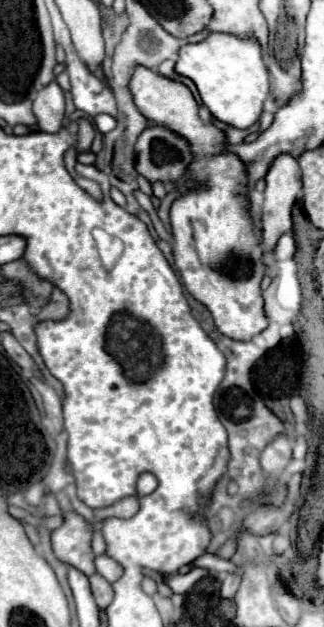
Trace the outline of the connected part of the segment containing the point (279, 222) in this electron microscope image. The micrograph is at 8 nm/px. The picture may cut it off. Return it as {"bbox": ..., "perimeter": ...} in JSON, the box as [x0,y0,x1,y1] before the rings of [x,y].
{"bbox":[263,153,301,249],"perimeter":[[[279,153],[265,175],[265,201],[263,201],[263,245],[273,249],[277,239],[285,233],[291,231],[291,207],[301,191],[301,167],[297,167],[297,157],[289,153]]]}

